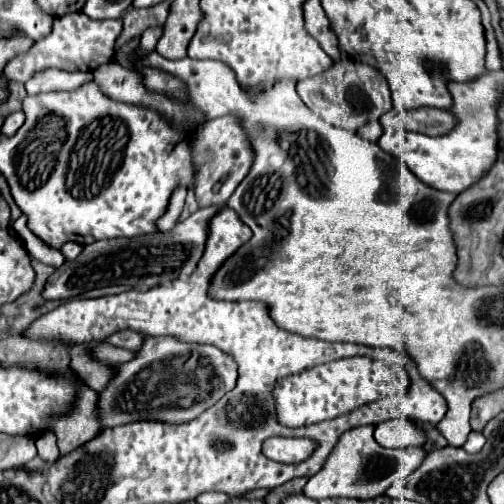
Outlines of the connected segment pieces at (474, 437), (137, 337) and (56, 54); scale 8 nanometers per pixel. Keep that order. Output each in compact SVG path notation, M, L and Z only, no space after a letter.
M472 431L472 433L468 435L468 441L466 441L466 445L464 445L464 451L468 451L468 453L478 453L478 451L484 447L484 443L486 443L484 435L478 433L478 431Z
M132 331L134 343L131 351L136 351L136 359L128 363L118 363L116 377L104 393L100 393L100 415L104 427L128 425L134 421L164 421L164 423L184 423L196 419L204 409L210 409L220 397L224 397L236 385L236 363L230 355L222 353L212 345L184 343L176 337L148 337Z
M68 13L64 17L56 17L52 31L34 43L32 49L26 53L16 55L16 59L10 59L4 67L4 73L10 81L26 83L36 71L56 67L64 71L94 71L96 67L112 61L114 57L114 43L116 37L122 31L122 21L92 21L86 13Z

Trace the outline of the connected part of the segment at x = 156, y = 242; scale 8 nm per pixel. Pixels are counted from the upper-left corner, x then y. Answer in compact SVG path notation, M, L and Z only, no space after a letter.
M218 205L198 209L188 219L178 221L178 225L168 233L140 235L132 239L108 239L94 241L86 245L84 251L74 261L58 267L46 281L44 297L46 299L72 299L84 291L106 287L106 285L126 285L136 291L148 291L158 285L166 285L174 279L190 277L204 255L204 245L208 237L208 219L220 211Z

